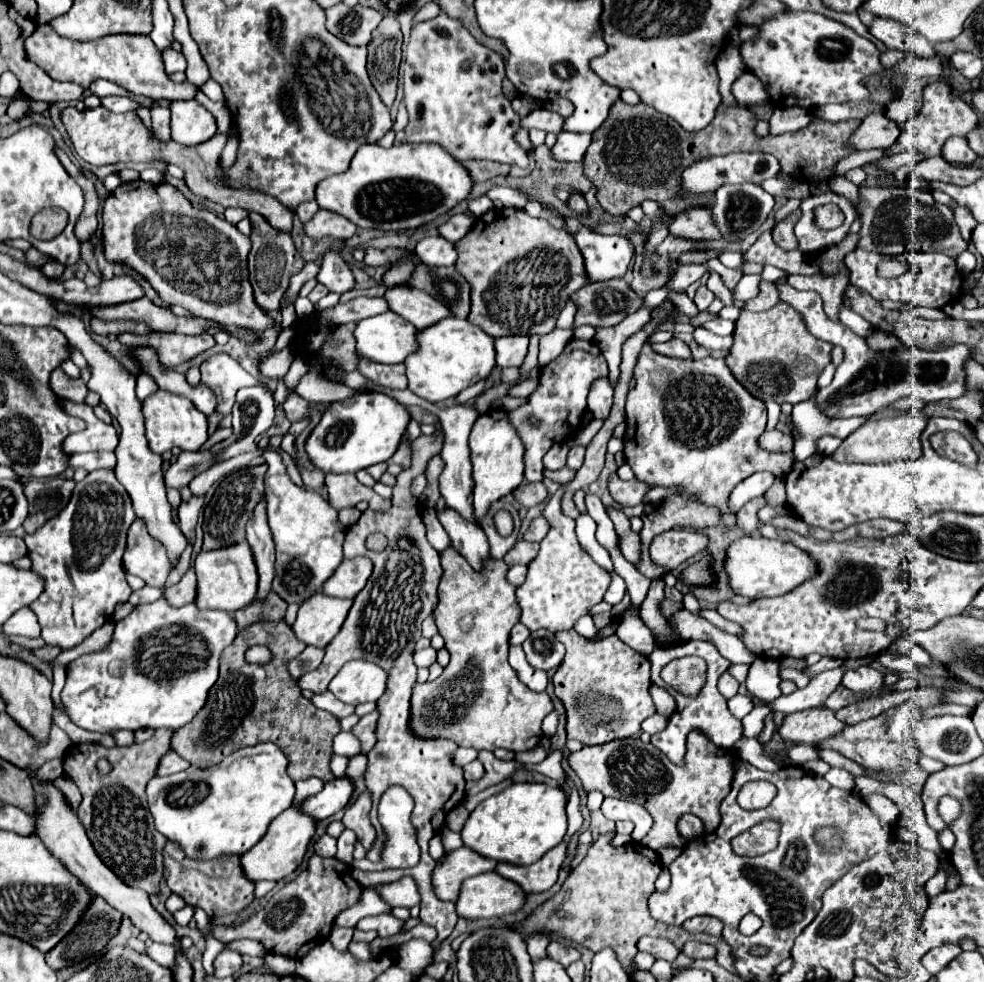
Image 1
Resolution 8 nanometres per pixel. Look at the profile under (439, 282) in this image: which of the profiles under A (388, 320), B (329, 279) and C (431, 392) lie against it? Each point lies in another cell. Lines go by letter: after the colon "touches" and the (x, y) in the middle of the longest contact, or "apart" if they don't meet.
A: apart
B: apart
C: touches (457, 317)

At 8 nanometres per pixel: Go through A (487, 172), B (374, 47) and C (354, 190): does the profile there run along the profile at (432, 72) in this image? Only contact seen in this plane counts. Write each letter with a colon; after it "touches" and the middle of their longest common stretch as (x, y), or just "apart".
A: touches (487, 159)
B: touches (402, 61)
C: touches (438, 144)

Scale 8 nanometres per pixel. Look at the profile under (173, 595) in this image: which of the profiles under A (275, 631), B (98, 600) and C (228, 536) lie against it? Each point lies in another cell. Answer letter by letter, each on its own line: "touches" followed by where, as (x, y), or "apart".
A: apart
B: apart
C: apart

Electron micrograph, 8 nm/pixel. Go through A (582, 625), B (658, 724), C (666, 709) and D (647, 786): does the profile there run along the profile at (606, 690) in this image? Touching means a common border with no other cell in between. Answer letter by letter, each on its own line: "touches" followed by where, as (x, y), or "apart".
A: touches (578, 633)
B: touches (644, 719)
C: touches (651, 698)
D: touches (610, 740)

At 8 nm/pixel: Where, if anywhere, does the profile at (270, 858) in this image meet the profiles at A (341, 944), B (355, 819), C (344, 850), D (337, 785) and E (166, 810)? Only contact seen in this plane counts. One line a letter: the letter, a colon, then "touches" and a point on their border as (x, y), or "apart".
A: apart
B: apart
C: apart
D: touches (305, 813)
E: touches (267, 828)

